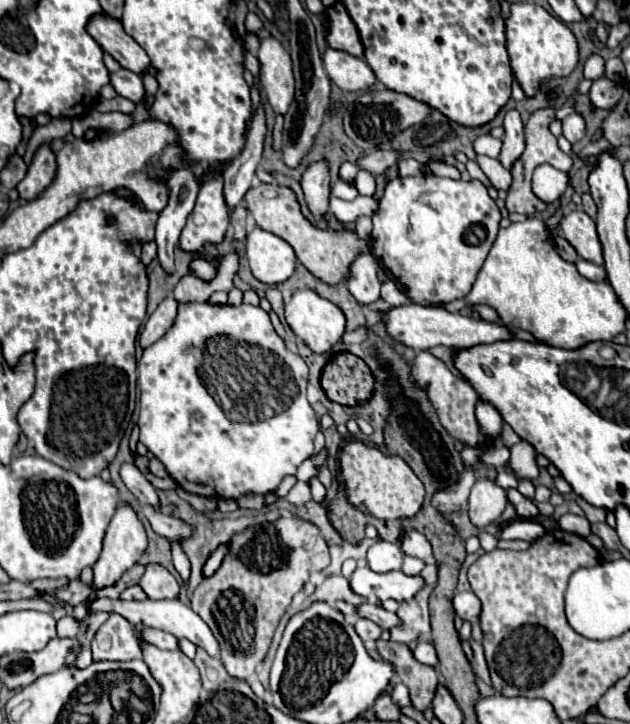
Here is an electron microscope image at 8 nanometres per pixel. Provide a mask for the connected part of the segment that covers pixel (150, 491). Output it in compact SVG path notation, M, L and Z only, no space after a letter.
M133 462L123 464L119 474L121 474L121 480L125 482L125 486L137 496L137 500L141 504L153 504L153 506L159 504L159 498L157 498L153 484L139 472L139 468Z

